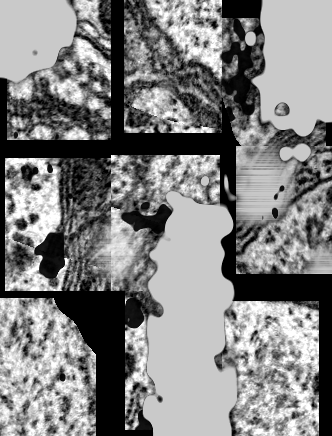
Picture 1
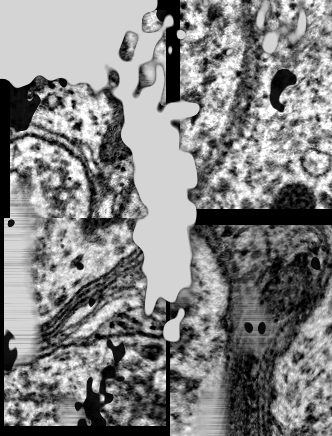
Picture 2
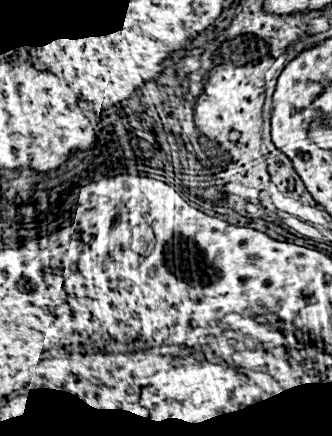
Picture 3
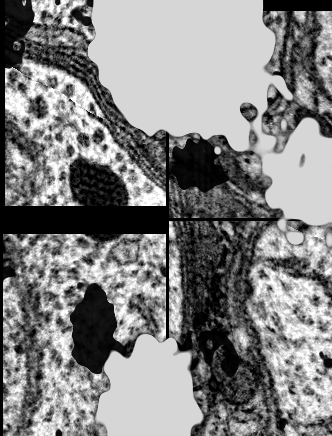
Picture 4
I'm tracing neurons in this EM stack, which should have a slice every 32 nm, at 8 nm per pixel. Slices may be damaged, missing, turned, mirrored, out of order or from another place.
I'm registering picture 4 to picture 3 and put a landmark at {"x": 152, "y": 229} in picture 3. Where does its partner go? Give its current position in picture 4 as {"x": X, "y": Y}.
{"x": 133, "y": 242}

